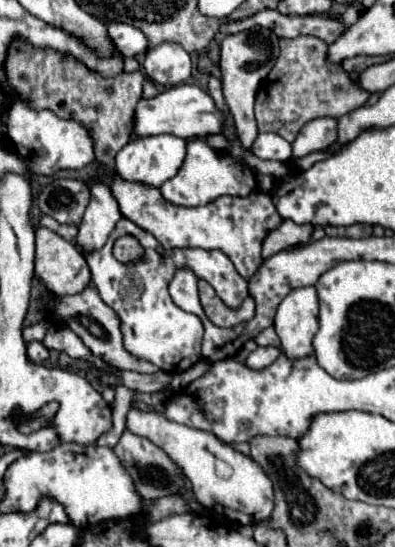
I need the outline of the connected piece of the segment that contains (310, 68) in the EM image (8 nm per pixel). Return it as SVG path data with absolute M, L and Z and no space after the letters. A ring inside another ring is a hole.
M301 35L295 39L281 39L281 55L275 61L269 77L257 91L255 99L255 119L259 133L273 131L293 143L299 129L315 117L335 117L363 107L371 97L351 75L343 71L339 63L327 59L329 45L311 35Z

